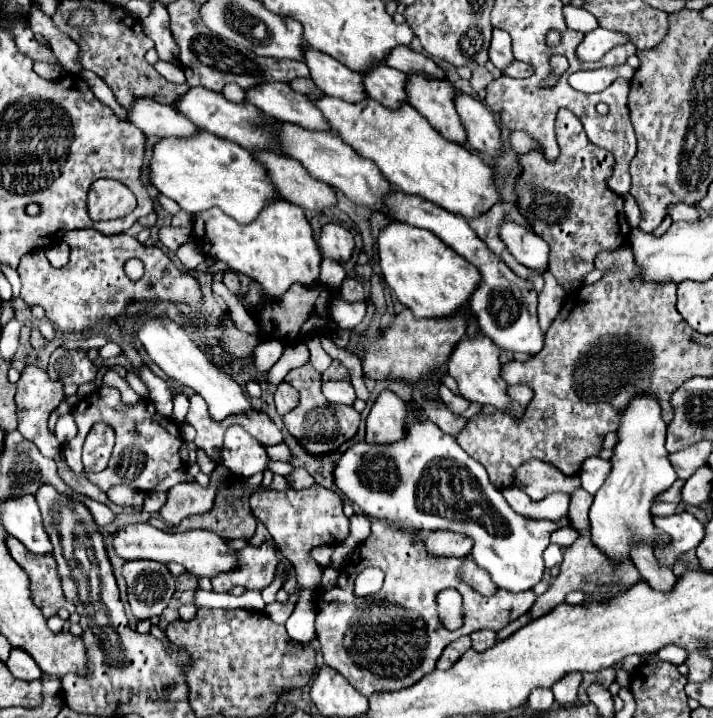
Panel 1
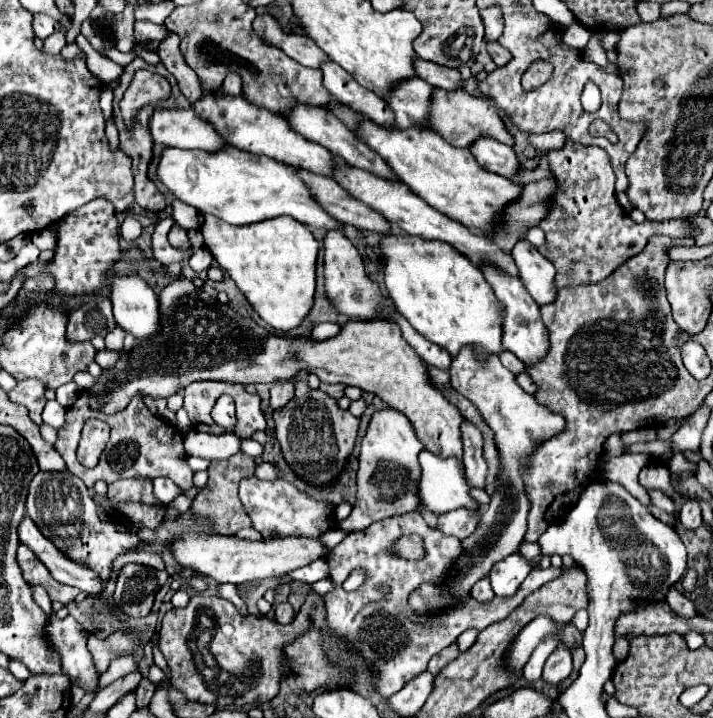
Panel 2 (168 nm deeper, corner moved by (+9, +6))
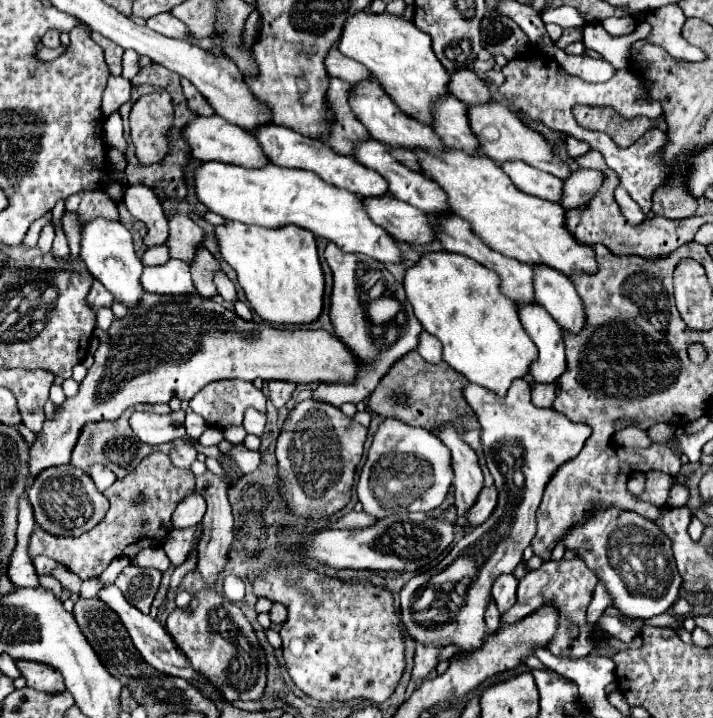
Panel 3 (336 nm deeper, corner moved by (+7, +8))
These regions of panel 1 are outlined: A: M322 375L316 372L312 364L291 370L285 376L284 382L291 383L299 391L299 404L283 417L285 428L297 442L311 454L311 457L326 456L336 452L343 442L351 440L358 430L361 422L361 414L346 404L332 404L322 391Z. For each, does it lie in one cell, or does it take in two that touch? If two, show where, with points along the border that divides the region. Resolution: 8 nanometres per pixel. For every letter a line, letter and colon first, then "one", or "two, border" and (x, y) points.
A: one

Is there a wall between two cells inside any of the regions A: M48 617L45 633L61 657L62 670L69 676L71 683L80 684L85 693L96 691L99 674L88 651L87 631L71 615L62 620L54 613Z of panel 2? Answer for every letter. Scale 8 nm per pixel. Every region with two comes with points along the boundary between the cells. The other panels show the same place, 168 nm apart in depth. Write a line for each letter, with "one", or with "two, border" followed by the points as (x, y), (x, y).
A: one

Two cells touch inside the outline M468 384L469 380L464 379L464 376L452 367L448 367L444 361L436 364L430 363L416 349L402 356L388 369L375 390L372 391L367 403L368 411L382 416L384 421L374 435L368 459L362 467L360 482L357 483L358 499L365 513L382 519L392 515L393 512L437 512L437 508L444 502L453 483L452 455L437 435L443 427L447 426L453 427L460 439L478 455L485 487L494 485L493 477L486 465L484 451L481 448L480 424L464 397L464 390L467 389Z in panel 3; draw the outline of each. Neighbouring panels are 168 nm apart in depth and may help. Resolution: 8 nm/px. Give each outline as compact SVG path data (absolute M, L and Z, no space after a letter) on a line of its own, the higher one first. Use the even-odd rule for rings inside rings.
M412 350L396 361L376 385L368 400L368 411L384 419L400 420L408 426L425 428L429 432L438 434L443 427L451 426L469 448L478 455L481 470L483 470L485 487L493 486L494 480L484 457L480 442L480 424L473 415L472 408L464 397L469 380L464 379L452 367L443 362L430 363L417 351Z
M384 419L374 435L374 442L370 446L365 462L360 482L357 483L358 499L363 505L363 511L378 519L388 517L393 512L437 512L437 508L452 488L454 470L449 449L433 432L425 428L408 426L400 420Z

